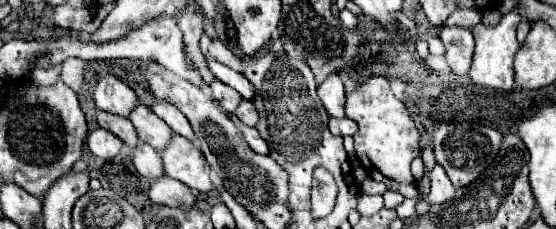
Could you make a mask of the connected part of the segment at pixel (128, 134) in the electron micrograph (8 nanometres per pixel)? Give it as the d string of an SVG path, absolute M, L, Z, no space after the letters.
M97 110L97 122L99 122L101 128L117 134L131 148L139 142L137 132L133 130L133 124L129 122L129 118L123 118L123 116L117 116L117 114L109 114L105 110Z

